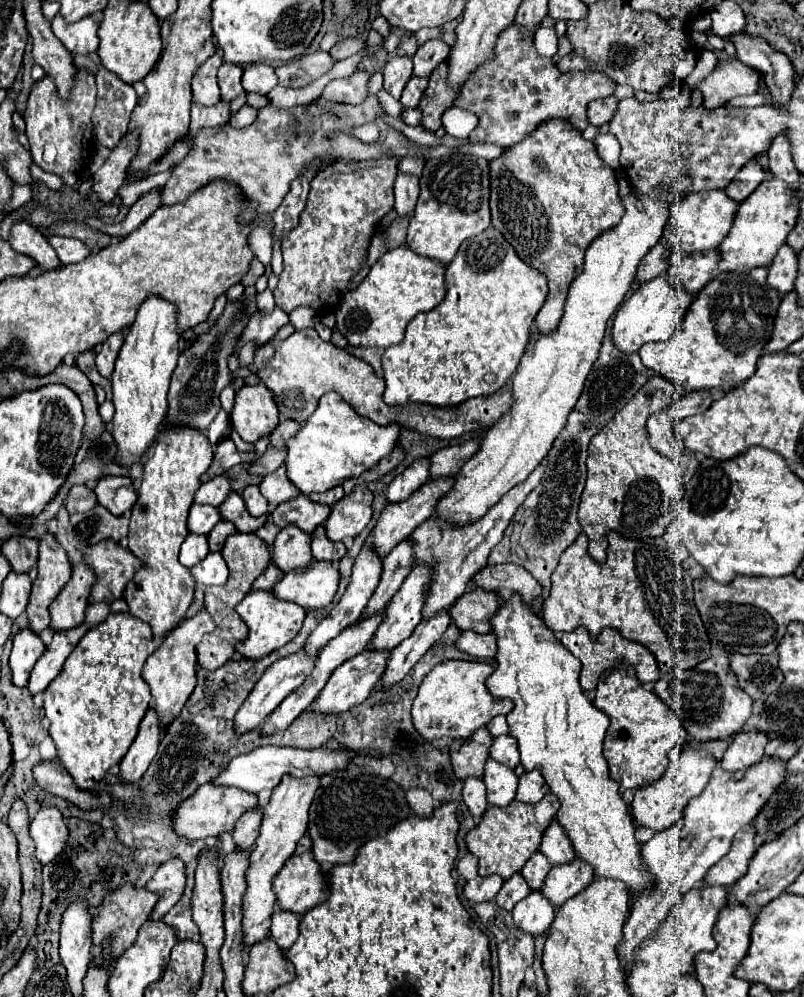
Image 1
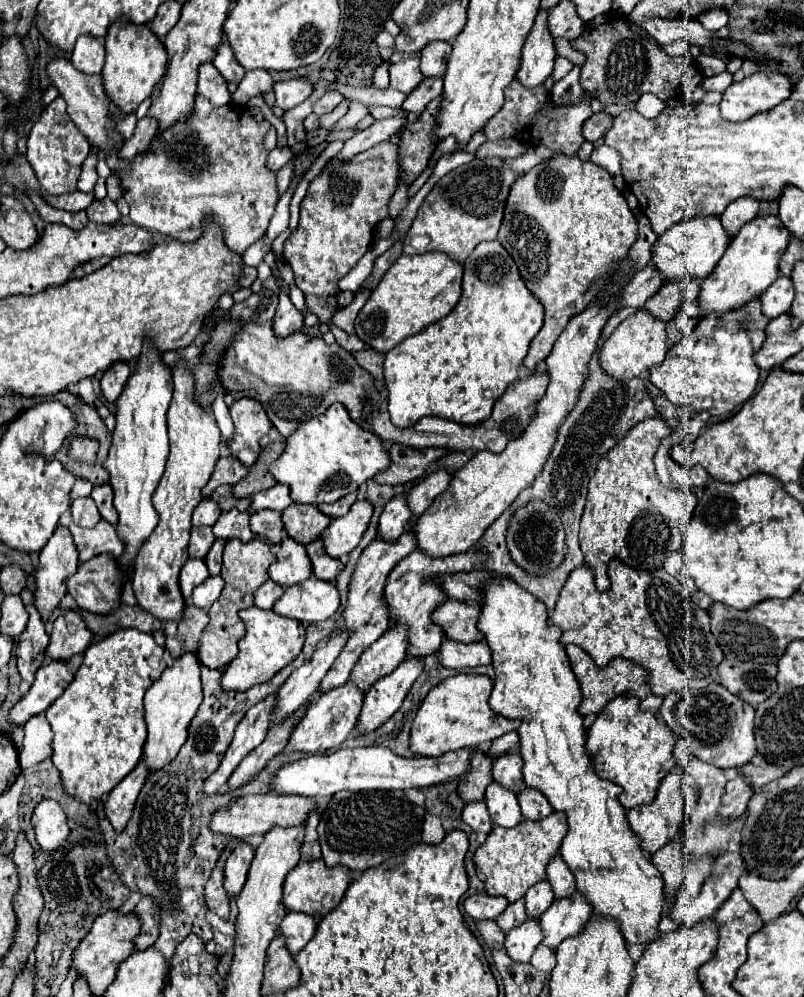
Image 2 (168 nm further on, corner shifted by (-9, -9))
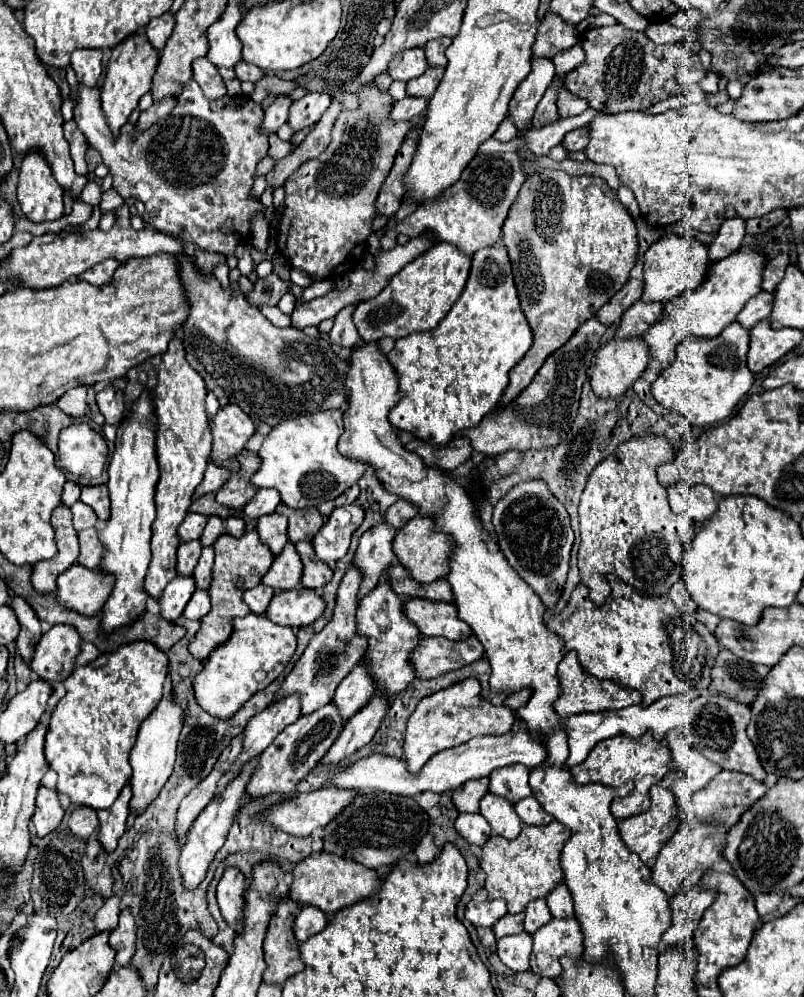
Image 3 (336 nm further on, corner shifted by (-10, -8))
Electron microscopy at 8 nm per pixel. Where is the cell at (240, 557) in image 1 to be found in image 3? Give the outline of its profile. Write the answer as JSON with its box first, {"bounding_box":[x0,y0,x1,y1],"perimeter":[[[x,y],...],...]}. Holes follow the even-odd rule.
{"bounding_box":[188,530,274,660],"perimeter":[[[246,530],[240,538],[234,536],[220,536],[214,542],[214,566],[212,566],[212,584],[208,588],[212,610],[200,620],[200,630],[192,638],[188,650],[194,658],[206,660],[212,648],[216,648],[220,642],[226,642],[230,638],[232,630],[232,620],[236,616],[246,616],[250,610],[246,602],[242,600],[242,594],[248,588],[254,588],[260,584],[262,574],[270,568],[274,560],[274,554],[268,550],[266,544],[262,544],[260,536],[256,530]]]}

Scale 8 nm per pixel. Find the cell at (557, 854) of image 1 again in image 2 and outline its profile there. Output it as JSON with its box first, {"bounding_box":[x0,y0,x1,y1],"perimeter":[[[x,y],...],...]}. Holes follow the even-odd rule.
{"bounding_box":[547,855,575,897],"perimeter":[[[555,855],[549,865],[547,865],[547,879],[553,887],[555,897],[567,897],[575,891],[575,877],[569,871],[567,863],[563,861],[561,855]]]}

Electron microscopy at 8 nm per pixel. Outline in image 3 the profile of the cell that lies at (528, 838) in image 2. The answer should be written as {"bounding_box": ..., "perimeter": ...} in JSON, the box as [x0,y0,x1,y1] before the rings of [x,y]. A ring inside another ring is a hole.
{"bounding_box":[480,820,570,938],"perimeter":[[[554,820],[548,826],[540,826],[540,828],[524,826],[516,840],[504,840],[504,838],[492,836],[484,844],[484,856],[482,856],[480,868],[486,872],[484,886],[488,890],[488,898],[490,900],[502,898],[506,900],[506,906],[508,906],[508,914],[500,918],[500,922],[496,922],[496,926],[492,928],[496,938],[520,934],[524,924],[526,904],[536,898],[544,898],[562,882],[564,874],[560,868],[560,852],[568,838],[570,838],[570,830],[564,824]]]}

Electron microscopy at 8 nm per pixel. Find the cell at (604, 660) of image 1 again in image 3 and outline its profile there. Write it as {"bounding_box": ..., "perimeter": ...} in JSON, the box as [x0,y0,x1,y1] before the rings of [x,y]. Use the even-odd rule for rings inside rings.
{"bounding_box":[554,652,642,720],"perimeter":[[[568,652],[560,666],[558,666],[558,678],[560,678],[560,688],[562,694],[558,696],[558,700],[554,702],[554,710],[562,720],[568,720],[568,716],[572,714],[582,714],[582,712],[602,712],[602,710],[614,710],[614,708],[626,708],[632,704],[640,704],[642,702],[642,694],[636,690],[626,690],[620,688],[616,682],[612,680],[598,680],[590,674],[586,674],[582,670],[582,666],[578,666],[578,658],[574,652]]]}

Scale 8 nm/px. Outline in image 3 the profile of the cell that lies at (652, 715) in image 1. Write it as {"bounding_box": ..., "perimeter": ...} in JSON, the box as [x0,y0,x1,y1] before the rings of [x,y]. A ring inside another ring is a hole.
{"bounding_box":[570,732,672,820],"perimeter":[[[646,732],[638,740],[632,740],[628,736],[614,736],[610,740],[598,742],[582,764],[570,768],[570,774],[572,774],[574,782],[578,782],[578,784],[598,782],[598,784],[604,784],[610,788],[620,788],[626,782],[634,782],[634,790],[630,792],[630,796],[624,796],[624,798],[616,796],[612,800],[612,816],[616,820],[624,820],[624,818],[630,818],[634,814],[642,814],[644,810],[648,810],[648,806],[650,806],[648,790],[650,790],[650,786],[658,784],[666,776],[670,760],[672,760],[670,750],[662,748],[662,744],[656,742],[650,732]]]}

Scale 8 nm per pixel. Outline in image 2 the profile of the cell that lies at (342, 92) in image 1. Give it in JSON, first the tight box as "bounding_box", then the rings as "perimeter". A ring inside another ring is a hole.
{"bounding_box":[313,91,345,115],"perimeter":[[[327,91],[317,103],[315,103],[315,107],[313,107],[313,111],[317,113],[317,115],[325,115],[325,113],[331,113],[341,101],[343,101],[345,97],[339,93],[339,91]]]}

